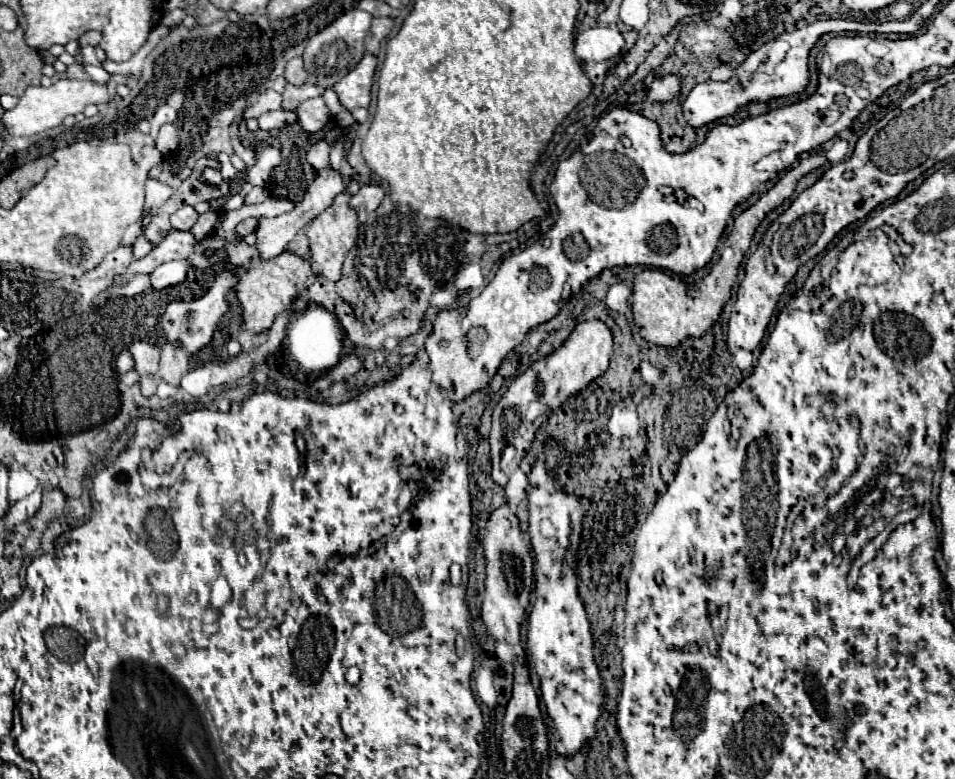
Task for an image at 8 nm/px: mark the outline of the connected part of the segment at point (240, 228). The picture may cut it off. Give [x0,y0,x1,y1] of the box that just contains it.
[237,218,259,238]

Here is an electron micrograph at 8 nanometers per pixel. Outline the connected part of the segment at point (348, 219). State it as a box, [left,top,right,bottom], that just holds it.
[307,192,359,282]

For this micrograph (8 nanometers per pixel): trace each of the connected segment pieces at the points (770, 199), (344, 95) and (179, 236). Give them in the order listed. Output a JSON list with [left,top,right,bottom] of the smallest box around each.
[[631,154,827,348],[333,54,377,110],[127,230,196,274]]

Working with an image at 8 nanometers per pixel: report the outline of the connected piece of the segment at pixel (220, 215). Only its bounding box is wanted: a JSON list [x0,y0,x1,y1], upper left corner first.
[191,210,225,238]

